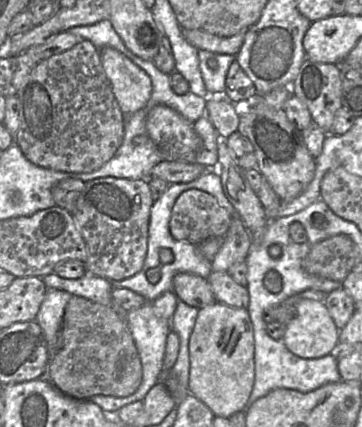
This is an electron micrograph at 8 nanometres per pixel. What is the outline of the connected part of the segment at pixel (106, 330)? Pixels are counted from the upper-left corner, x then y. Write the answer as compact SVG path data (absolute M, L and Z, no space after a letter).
M73 296L67 304L57 352L48 364L48 380L64 396L89 400L104 395L128 397L142 382L142 365L125 317L114 307Z

